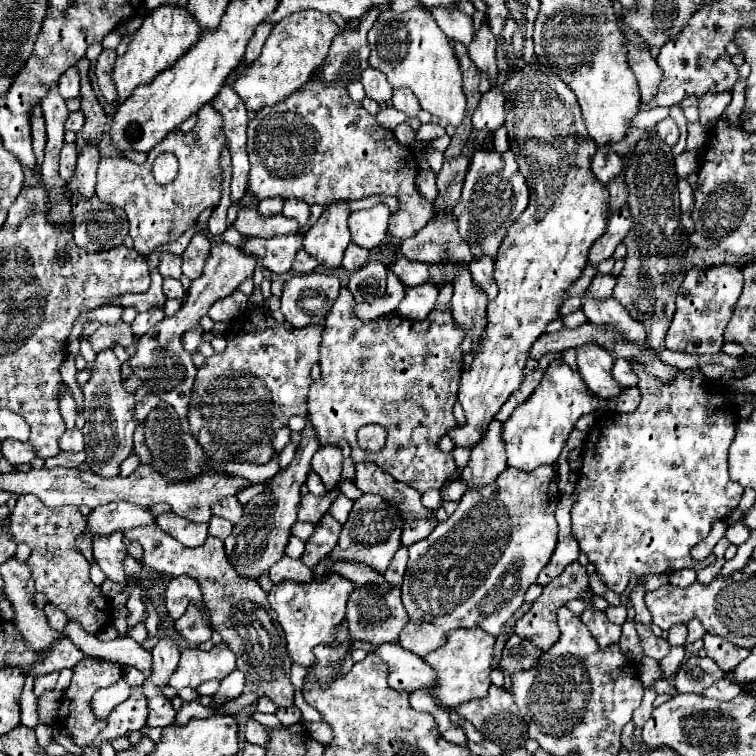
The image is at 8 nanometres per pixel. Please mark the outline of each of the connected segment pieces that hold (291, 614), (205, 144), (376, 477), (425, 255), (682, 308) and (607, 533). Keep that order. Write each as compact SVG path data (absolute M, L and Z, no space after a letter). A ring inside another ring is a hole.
M330 573L330 579L312 579L310 583L278 583L268 593L270 607L278 615L278 623L282 625L288 641L288 653L294 663L304 665L310 669L316 663L316 657L312 649L320 643L332 643L332 631L344 621L346 603L350 597L350 591L354 591L354 583L344 579L338 573Z
M204 105L197 113L196 126L188 133L174 131L158 147L148 153L142 165L126 159L102 159L98 167L96 195L124 209L130 223L130 237L134 239L134 249L148 257L158 245L176 241L184 231L188 231L204 209L212 209L220 201L220 151L226 145L222 133L222 115L214 111L212 105ZM170 151L178 157L180 171L176 179L168 185L158 185L152 177L154 159Z
M356 463L356 485L364 493L378 493L388 503L396 505L404 519L402 545L412 545L420 539L426 539L432 531L428 521L428 509L420 501L420 493L412 487L400 485L394 477L386 475L376 463Z
M442 217L438 221L432 219L412 239L402 241L400 255L418 263L432 263L444 257L472 259L470 247L458 235L456 219L448 219L448 217Z
M718 265L708 269L692 269L680 287L676 297L676 313L672 325L666 335L666 349L670 351L686 351L696 355L712 355L722 351L722 333L734 313L736 301L742 293L742 271L730 265Z
M630 363L640 377L638 389L642 401L634 413L598 419L588 433L580 479L576 483L576 505L572 509L572 529L582 553L586 553L602 581L616 593L622 593L632 577L664 575L684 567L706 567L692 559L690 549L710 533L714 521L726 519L738 507L744 493L744 487L728 475L728 447L734 439L730 397L710 391L704 385L708 379L698 369L694 377L680 373L674 383L664 385L646 375L640 363Z

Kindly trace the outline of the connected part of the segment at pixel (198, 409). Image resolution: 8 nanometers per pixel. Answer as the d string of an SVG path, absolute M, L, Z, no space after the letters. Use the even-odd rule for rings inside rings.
M276 325L268 331L254 331L248 333L246 339L242 339L240 333L226 337L228 345L224 353L218 353L214 357L208 357L204 365L196 373L196 383L192 389L192 397L188 403L188 423L190 433L202 443L206 449L206 455L212 461L246 461L246 463L258 463L264 465L272 459L274 449L270 443L270 435L286 427L288 419L292 415L306 417L308 407L308 389L312 385L312 365L318 363L318 351L322 343L322 325L308 325L304 329L290 329L288 325Z

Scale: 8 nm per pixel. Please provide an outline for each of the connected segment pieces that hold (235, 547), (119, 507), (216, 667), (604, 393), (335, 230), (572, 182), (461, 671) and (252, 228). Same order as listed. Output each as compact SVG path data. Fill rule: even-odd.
M308 419L302 429L302 439L300 439L300 445L298 445L298 451L296 451L292 463L286 469L278 471L270 479L268 487L248 501L248 505L244 507L242 519L234 525L232 533L224 539L226 555L240 575L256 579L260 573L270 569L272 563L276 563L284 555L284 549L286 549L286 543L290 537L290 527L296 521L296 513L298 513L298 505L300 505L300 485L310 471L310 459L312 459L314 451L318 451L318 447L320 447L320 443L318 443L318 439L314 439L314 427ZM270 527L272 527L272 539L262 539L262 535L268 533Z
M118 501L92 509L86 527L90 527L96 537L96 535L110 535L114 531L126 531L140 525L150 525L154 521L156 517L152 515L150 507Z
M218 643L212 651L186 649L182 651L176 673L170 677L170 687L192 687L196 689L200 683L210 679L224 679L230 671L236 669L236 655L226 647L226 643Z
M586 343L576 349L578 351L578 371L590 391L600 395L602 399L614 399L622 395L626 387L614 381L612 377L612 365L614 359L600 349L596 343Z
M336 201L326 207L318 223L304 237L304 251L326 269L338 269L342 265L342 255L350 245L348 215L346 201Z
M534 61L526 69L510 75L508 83L504 83L504 95L508 109L504 127L510 137L510 151L516 155L520 171L528 181L530 205L508 229L508 235L498 251L494 277L500 291L498 297L488 303L486 339L478 353L472 353L472 369L464 371L460 381L458 401L464 407L468 423L466 427L458 425L448 433L456 441L456 447L474 447L482 439L484 429L506 403L506 399L520 387L524 377L522 371L528 361L528 351L532 343L546 331L546 325L558 317L558 307L564 301L566 289L582 275L588 251L592 243L606 233L610 217L606 187L596 179L590 169L590 159L596 151L596 143L588 137L572 89L562 79L558 79L558 75Z
M472 627L470 631L458 629L446 635L446 643L442 647L424 657L424 661L438 673L438 687L432 691L432 695L444 709L456 709L460 703L488 695L488 687L492 685L490 671L494 659L494 641L496 637L488 635L480 627Z
M242 207L236 215L234 229L240 231L244 237L278 237L288 233L298 233L300 225L296 219L288 219L282 213L264 217L256 209Z

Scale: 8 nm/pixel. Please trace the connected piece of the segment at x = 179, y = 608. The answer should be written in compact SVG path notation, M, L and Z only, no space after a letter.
M188 575L170 577L166 585L166 609L168 615L176 621L186 613L188 603L194 603L198 609L202 609L206 623L210 623L210 613L206 611L206 605L202 603L202 591L196 579L190 579Z

